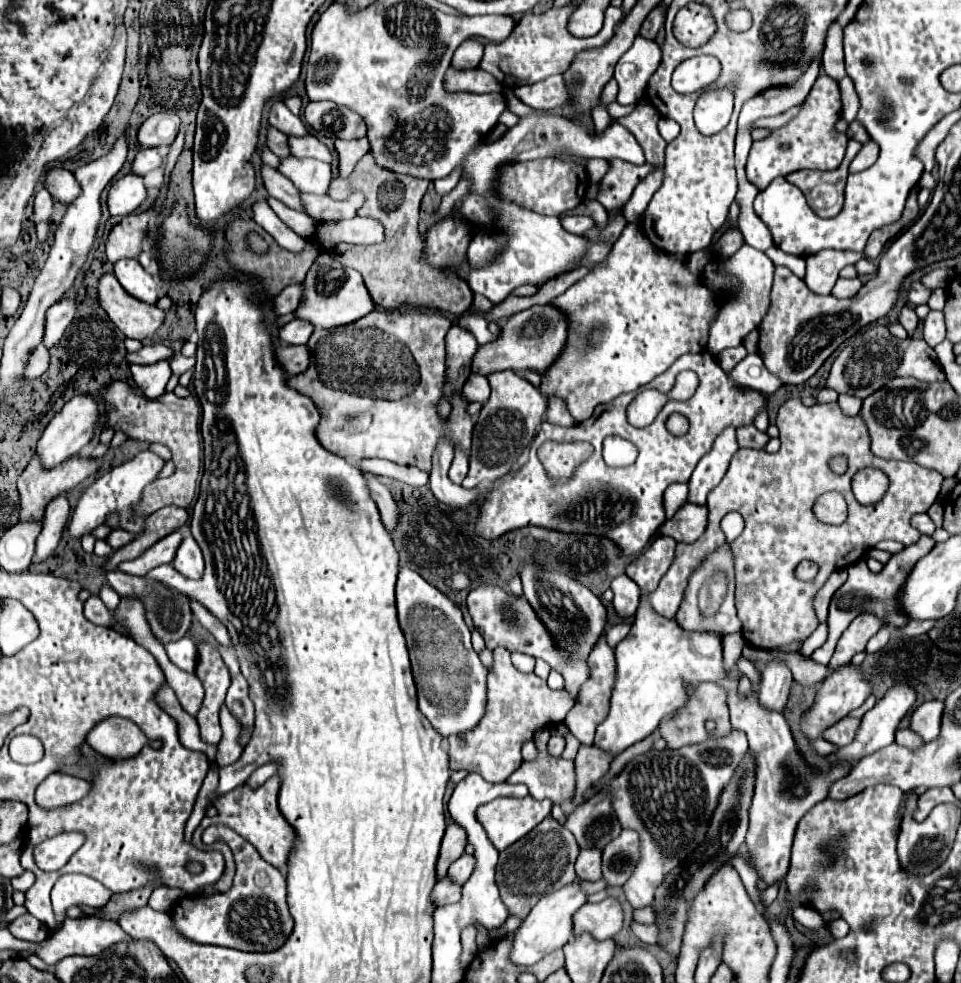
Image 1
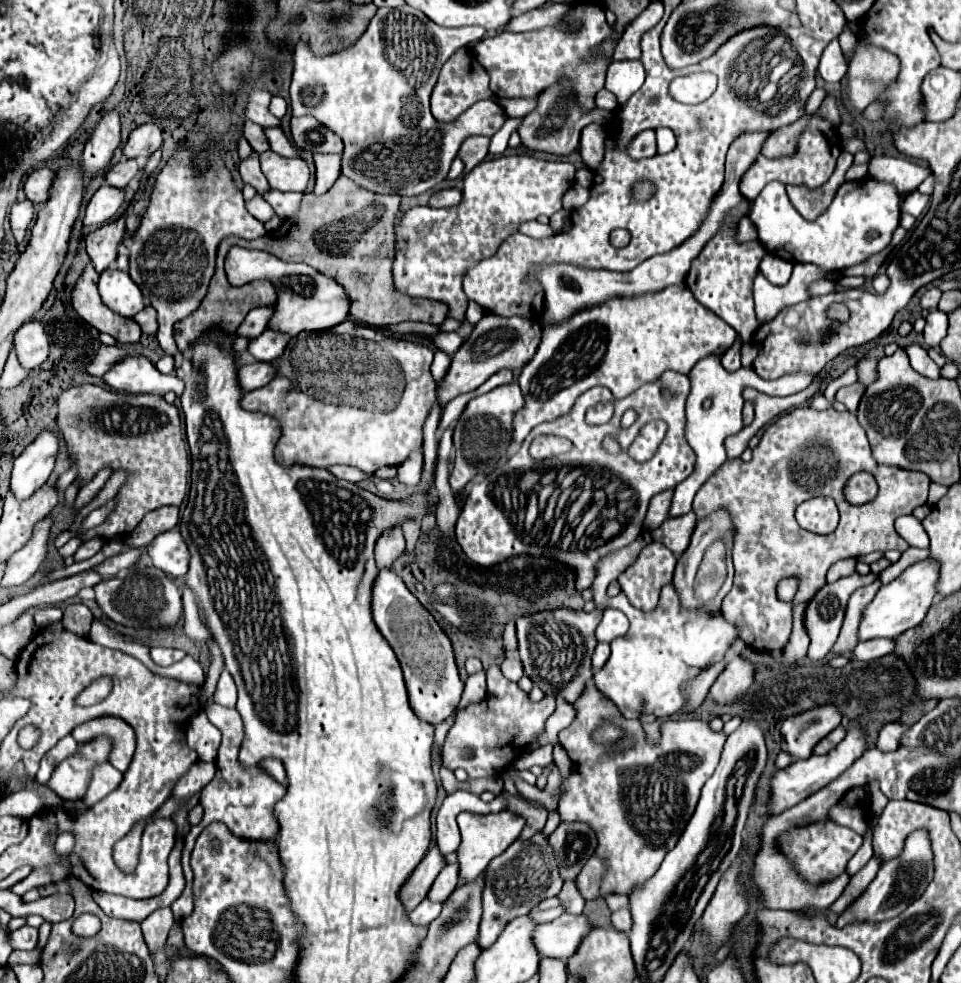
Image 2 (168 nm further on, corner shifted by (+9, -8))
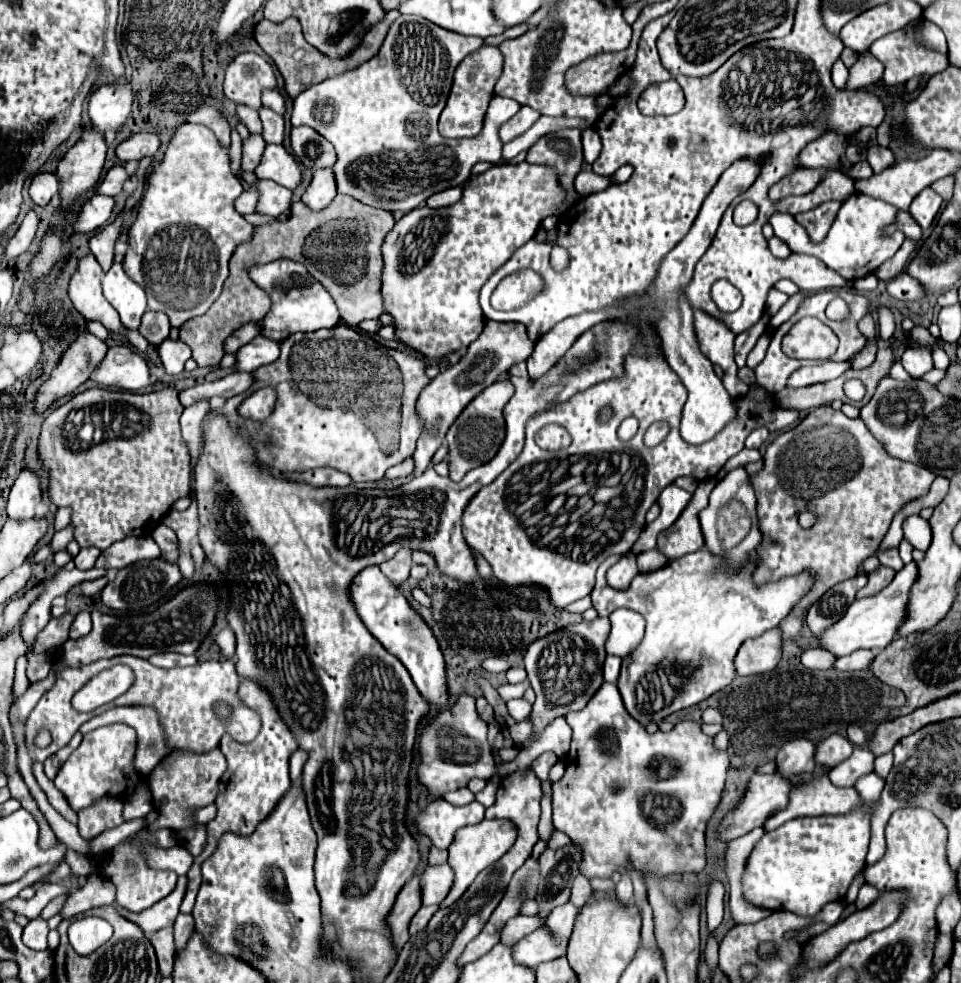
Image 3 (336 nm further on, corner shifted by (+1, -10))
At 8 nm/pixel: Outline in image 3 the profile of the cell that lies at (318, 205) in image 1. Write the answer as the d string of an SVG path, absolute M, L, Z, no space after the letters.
M256 180L256 190L260 194L256 214L278 216L290 208L292 192L288 188L282 188L272 180Z

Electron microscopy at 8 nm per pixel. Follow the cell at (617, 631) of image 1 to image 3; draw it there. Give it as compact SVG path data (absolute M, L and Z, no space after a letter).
M608 656L604 662L604 680L616 684L620 674L620 658L618 656Z

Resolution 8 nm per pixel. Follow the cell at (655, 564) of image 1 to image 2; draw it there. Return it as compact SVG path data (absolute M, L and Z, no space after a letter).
M650 542L638 560L618 576L618 582L632 606L650 612L658 606L662 586L672 582L674 566L676 556L662 542Z

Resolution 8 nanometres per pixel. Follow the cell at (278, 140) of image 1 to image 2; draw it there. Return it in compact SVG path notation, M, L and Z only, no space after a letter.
M246 120L244 124L244 138L250 142L250 146L254 148L256 154L262 154L264 150L270 150L270 144L266 142L266 134L262 128L258 128L254 122Z

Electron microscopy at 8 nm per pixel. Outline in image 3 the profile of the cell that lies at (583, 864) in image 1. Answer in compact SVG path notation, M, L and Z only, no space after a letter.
M564 904L564 906L558 906L554 908L548 918L546 918L546 928L556 934L556 936L562 936L562 938L570 938L572 934L572 926L574 926L574 920L576 920L576 914L578 914L578 908L574 904Z

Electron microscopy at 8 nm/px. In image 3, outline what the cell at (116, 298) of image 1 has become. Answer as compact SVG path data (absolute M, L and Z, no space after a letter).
M92 254L84 256L78 260L78 268L76 272L70 276L68 282L68 296L74 304L74 308L86 318L86 320L98 320L106 326L106 330L110 332L122 332L128 336L130 344L140 350L146 352L148 342L144 336L140 336L138 330L126 330L118 318L118 312L108 304L108 300L102 294L102 280L104 272L98 264L98 260L94 260Z

